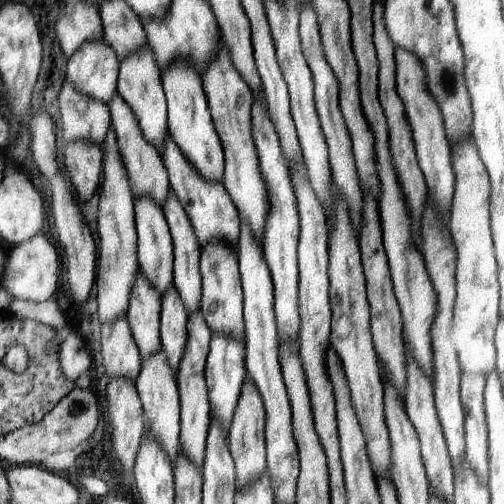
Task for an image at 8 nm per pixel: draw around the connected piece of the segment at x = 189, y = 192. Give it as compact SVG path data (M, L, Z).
M169 133L165 136L165 145L161 157L169 176L169 188L172 189L186 209L186 214L197 234L201 248L208 241L226 241L237 248L240 223L238 209L223 185L223 181L211 181L204 178L176 146Z

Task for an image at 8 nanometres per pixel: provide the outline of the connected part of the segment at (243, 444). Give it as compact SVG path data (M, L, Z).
M248 374L243 380L228 434L229 449L235 462L235 473L237 476L236 489L241 489L247 482L257 479L264 472L264 469L267 468L265 408L261 394Z

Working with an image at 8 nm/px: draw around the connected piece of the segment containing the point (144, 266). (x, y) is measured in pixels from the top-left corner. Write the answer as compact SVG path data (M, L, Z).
M148 195L136 200L137 259L142 275L159 290L160 294L173 284L173 240L160 203Z

